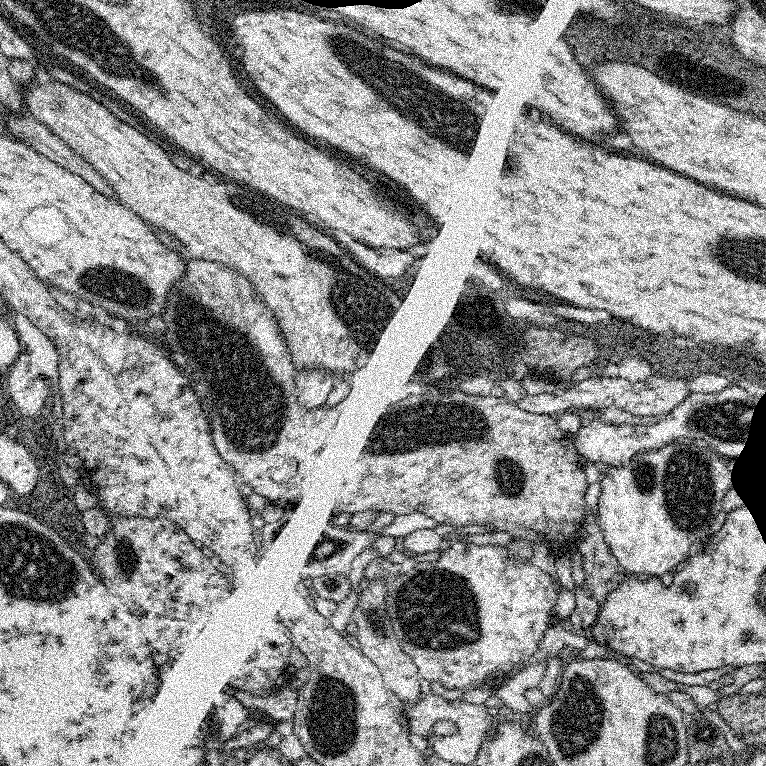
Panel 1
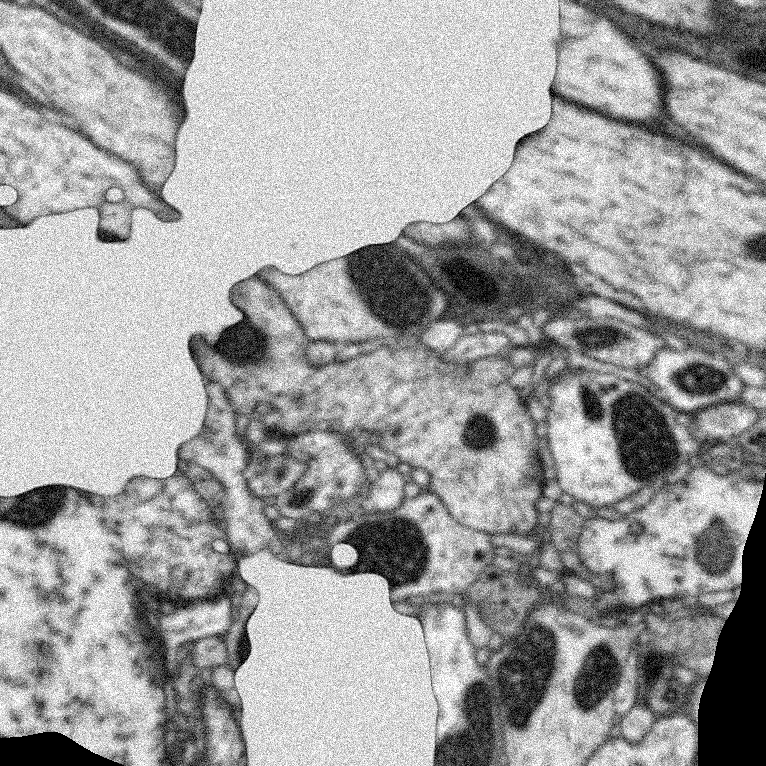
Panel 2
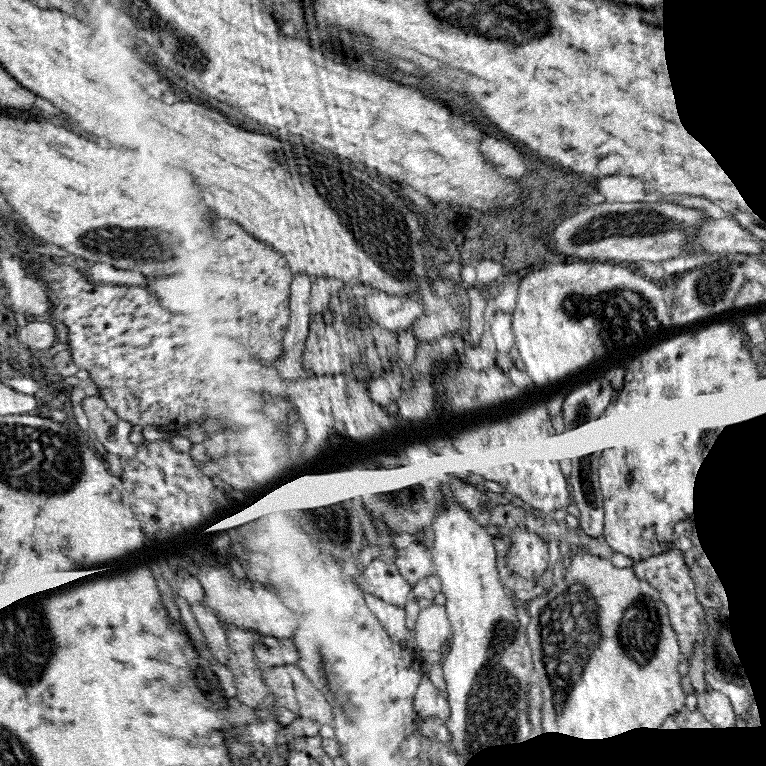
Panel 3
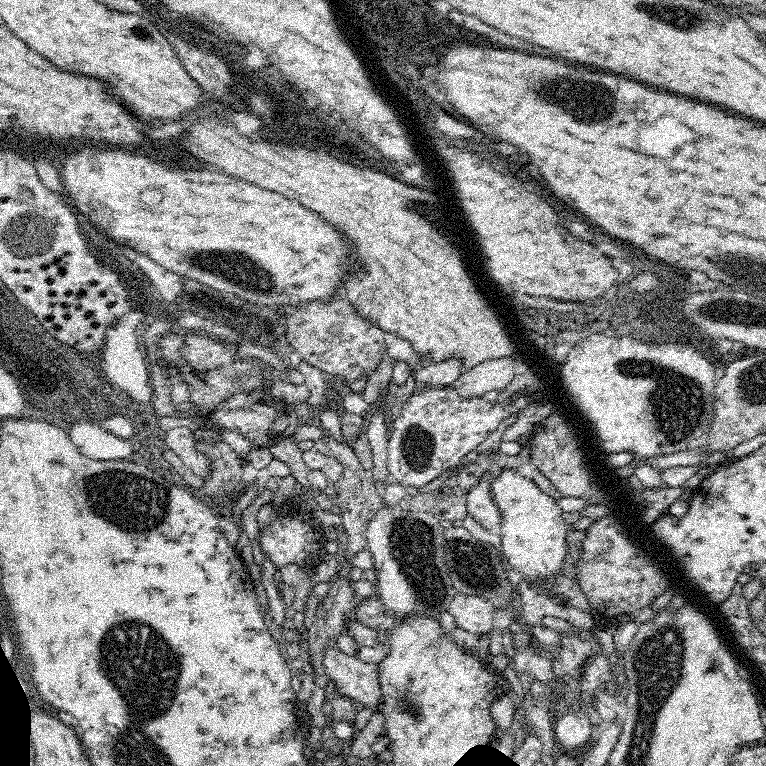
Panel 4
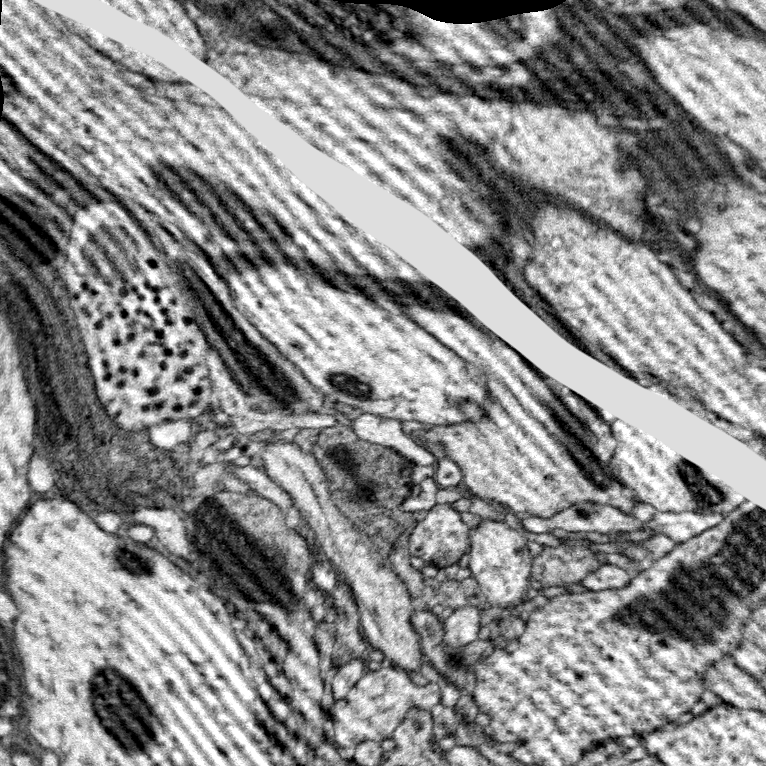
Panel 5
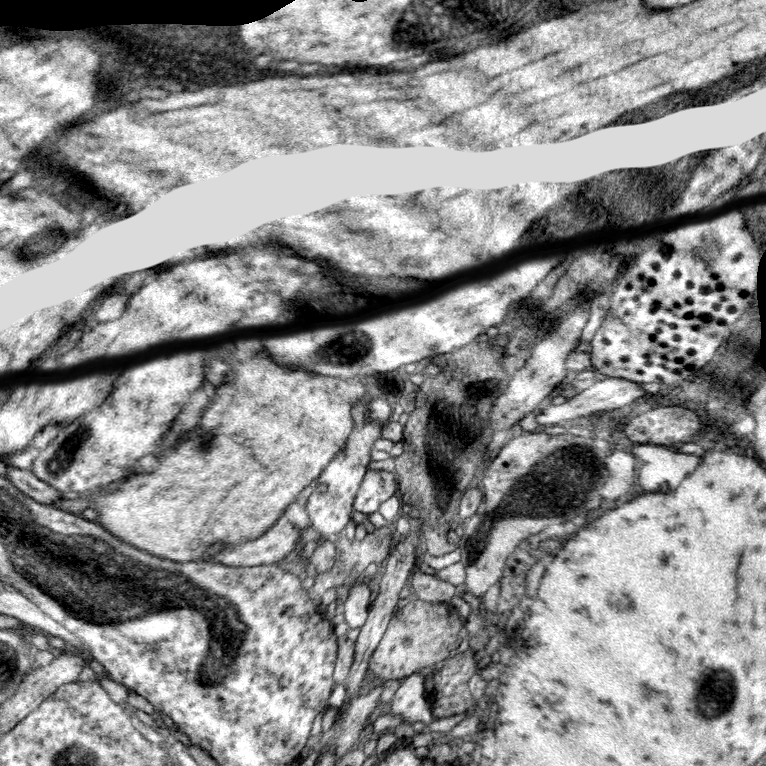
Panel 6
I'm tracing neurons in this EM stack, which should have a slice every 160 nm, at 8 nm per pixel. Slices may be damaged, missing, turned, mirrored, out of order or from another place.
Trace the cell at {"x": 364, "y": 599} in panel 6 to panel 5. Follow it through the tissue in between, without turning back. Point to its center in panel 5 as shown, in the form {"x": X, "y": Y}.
{"x": 461, "y": 627}

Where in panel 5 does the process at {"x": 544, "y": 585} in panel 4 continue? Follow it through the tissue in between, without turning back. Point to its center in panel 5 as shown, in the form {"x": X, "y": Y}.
{"x": 500, "y": 558}

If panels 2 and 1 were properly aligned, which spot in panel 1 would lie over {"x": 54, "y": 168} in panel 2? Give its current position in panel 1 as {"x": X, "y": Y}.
{"x": 83, "y": 219}

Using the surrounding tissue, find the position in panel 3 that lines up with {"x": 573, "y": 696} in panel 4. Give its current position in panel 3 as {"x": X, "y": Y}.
{"x": 479, "y": 676}

